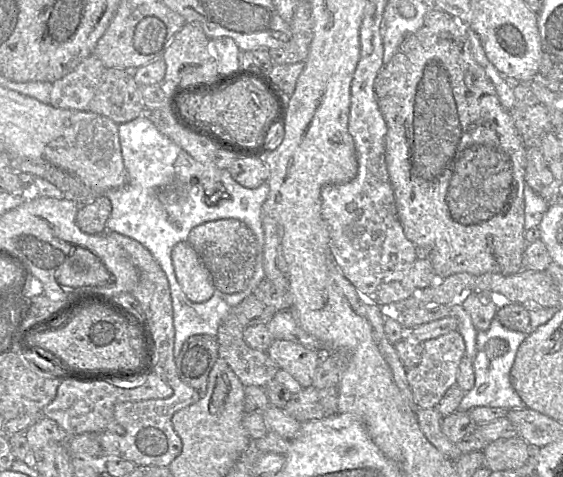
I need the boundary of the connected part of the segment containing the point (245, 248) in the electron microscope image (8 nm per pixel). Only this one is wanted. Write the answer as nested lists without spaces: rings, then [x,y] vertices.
[[[234,218],[206,222],[190,231],[187,242],[209,270],[216,292],[234,294],[247,288],[256,266],[256,238],[245,223]]]

